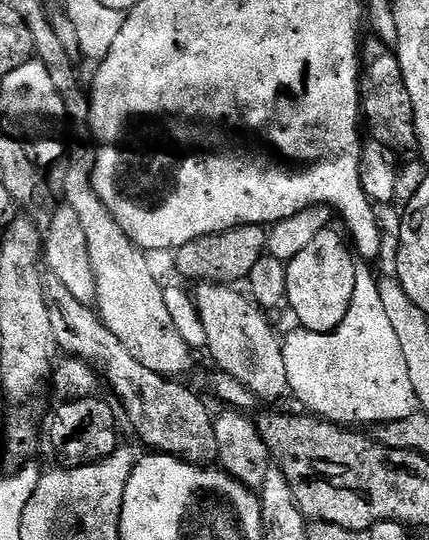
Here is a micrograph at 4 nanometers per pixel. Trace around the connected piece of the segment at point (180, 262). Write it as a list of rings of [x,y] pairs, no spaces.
[[[253,223],[243,227],[233,227],[220,233],[212,233],[200,237],[196,241],[188,241],[188,245],[180,245],[173,252],[174,267],[186,279],[194,279],[195,284],[220,283],[238,285],[238,282],[249,280],[256,261],[268,251],[268,231],[265,226]]]

